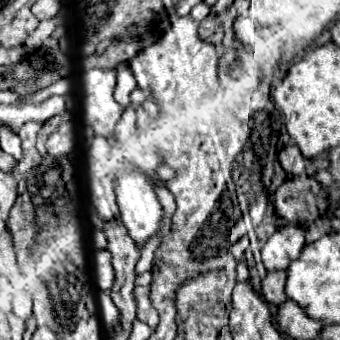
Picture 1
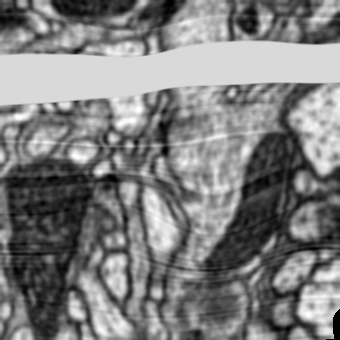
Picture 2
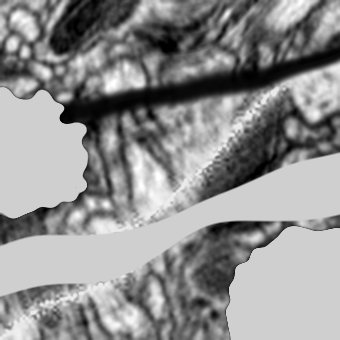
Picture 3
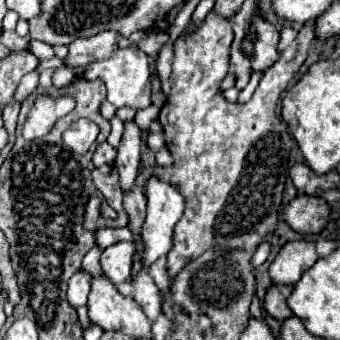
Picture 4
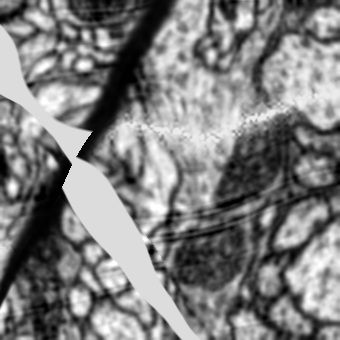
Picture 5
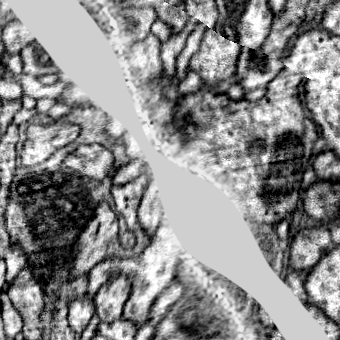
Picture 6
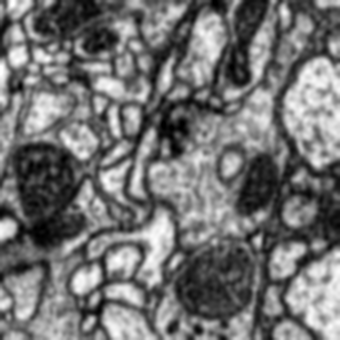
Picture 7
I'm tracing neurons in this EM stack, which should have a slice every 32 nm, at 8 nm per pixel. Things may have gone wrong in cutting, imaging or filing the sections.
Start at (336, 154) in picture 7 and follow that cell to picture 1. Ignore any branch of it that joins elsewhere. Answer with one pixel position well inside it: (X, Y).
(330, 99)

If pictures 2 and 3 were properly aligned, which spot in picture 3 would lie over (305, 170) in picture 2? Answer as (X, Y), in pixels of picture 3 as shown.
(296, 117)

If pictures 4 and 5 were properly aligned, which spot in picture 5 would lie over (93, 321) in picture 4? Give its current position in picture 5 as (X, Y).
(94, 334)

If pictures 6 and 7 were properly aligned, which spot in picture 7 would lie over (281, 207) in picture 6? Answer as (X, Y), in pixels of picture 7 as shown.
(256, 222)

